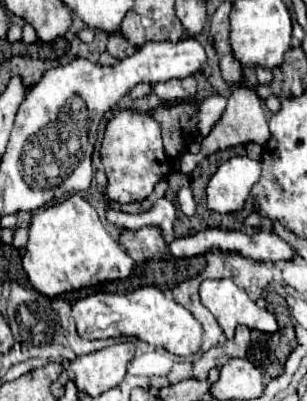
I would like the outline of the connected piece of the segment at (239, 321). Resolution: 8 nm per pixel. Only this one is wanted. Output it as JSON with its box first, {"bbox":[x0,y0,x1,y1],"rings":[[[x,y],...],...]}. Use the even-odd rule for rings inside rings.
{"bbox":[201,279,277,339],"rings":[[[207,279],[201,283],[201,303],[215,315],[227,339],[233,339],[237,325],[257,329],[263,333],[275,333],[277,321],[267,309],[261,309],[247,297],[231,279]]]}

